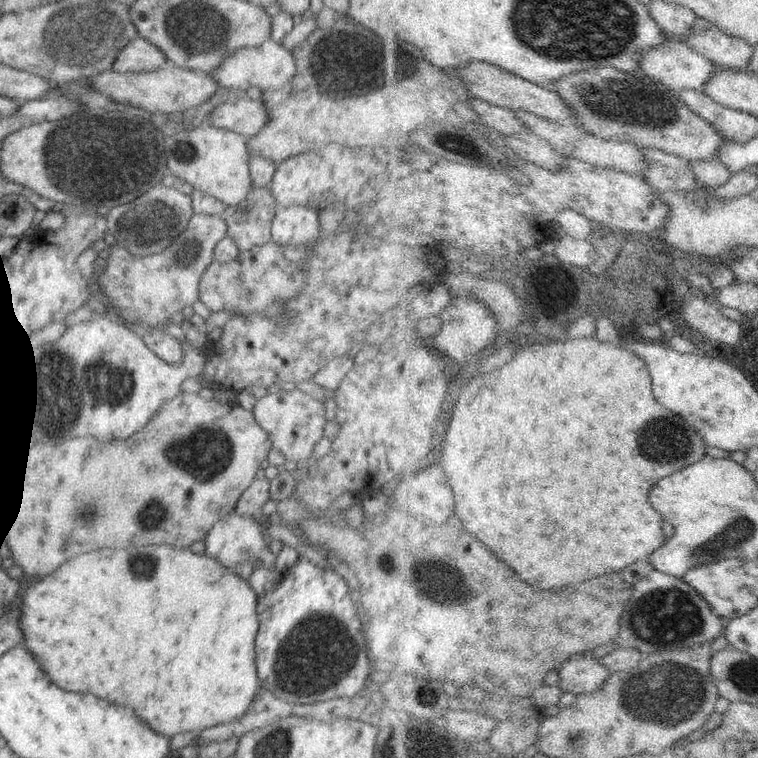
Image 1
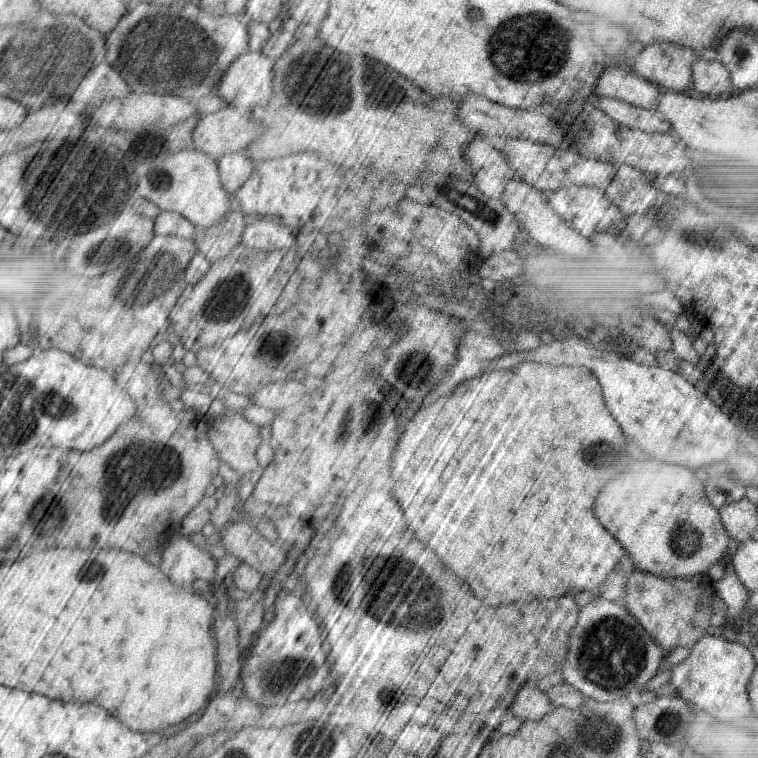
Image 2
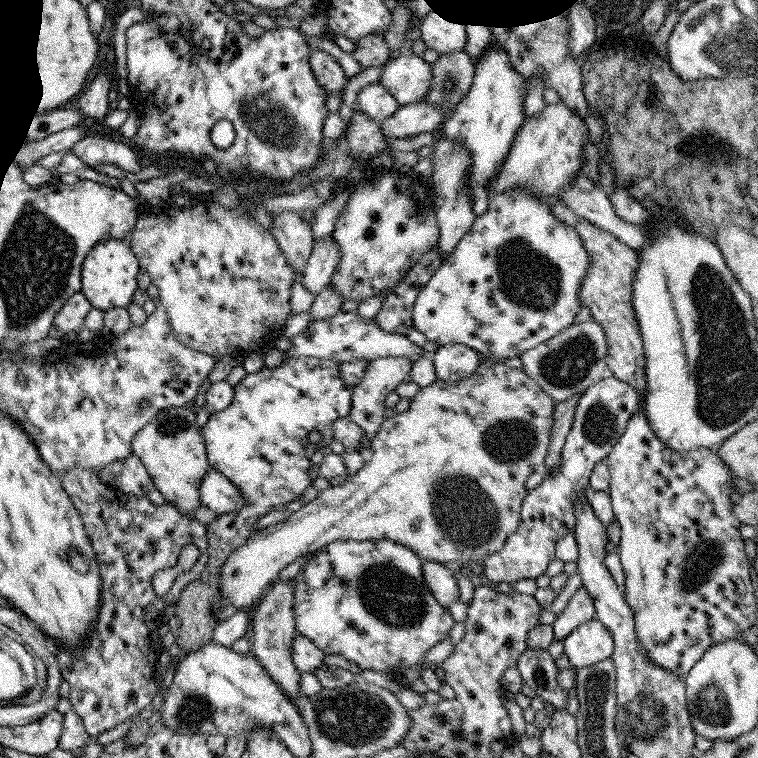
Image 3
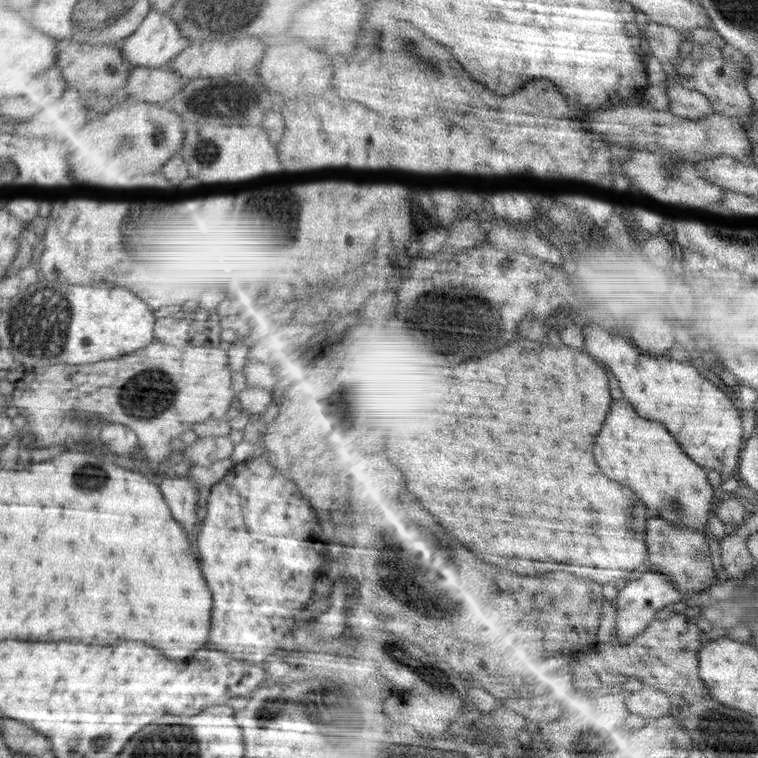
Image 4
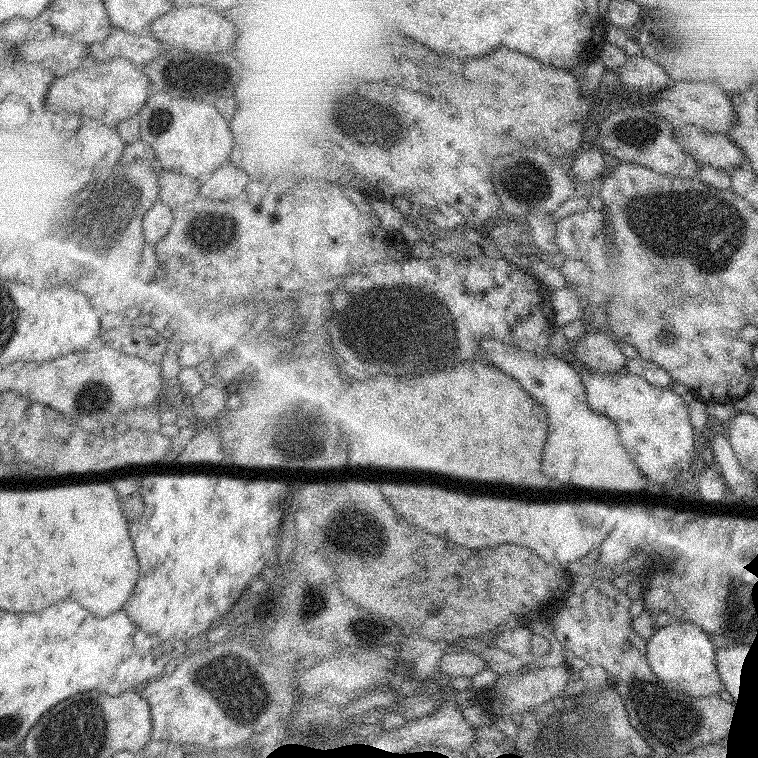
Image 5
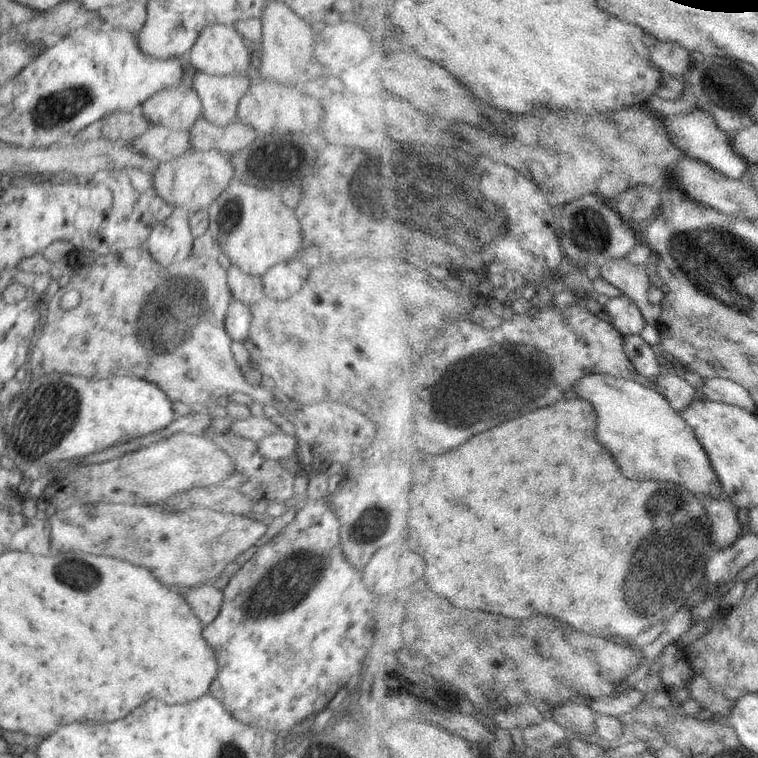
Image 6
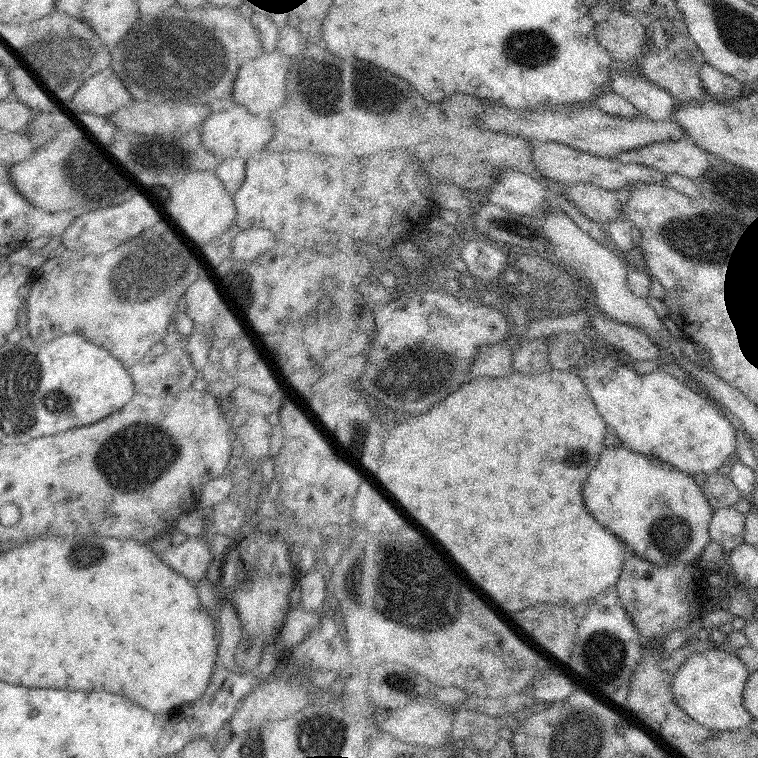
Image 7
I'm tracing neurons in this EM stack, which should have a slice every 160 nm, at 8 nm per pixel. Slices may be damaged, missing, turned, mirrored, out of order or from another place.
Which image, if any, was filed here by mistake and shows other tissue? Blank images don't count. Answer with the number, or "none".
3

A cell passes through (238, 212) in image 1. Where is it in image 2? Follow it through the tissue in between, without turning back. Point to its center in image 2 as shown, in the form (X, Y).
(216, 245)

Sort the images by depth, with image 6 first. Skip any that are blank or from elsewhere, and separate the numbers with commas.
6, 5, 4, 7, 2, 1

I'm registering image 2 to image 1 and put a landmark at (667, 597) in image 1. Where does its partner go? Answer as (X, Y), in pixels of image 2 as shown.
(605, 634)

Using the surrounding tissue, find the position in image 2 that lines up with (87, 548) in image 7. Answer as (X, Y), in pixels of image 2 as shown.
(82, 553)

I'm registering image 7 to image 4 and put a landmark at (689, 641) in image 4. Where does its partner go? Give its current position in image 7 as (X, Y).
(674, 657)

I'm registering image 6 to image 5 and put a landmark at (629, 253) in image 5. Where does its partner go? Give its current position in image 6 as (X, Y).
(676, 294)

